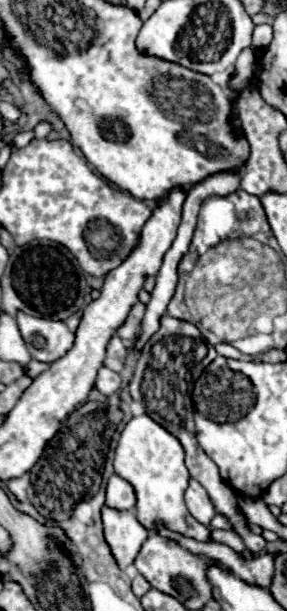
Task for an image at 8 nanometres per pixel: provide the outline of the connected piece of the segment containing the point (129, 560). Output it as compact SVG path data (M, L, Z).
M102 507L102 525L104 539L110 545L110 551L124 571L134 563L142 543L148 539L148 531L136 521L134 511L118 511L110 507Z

